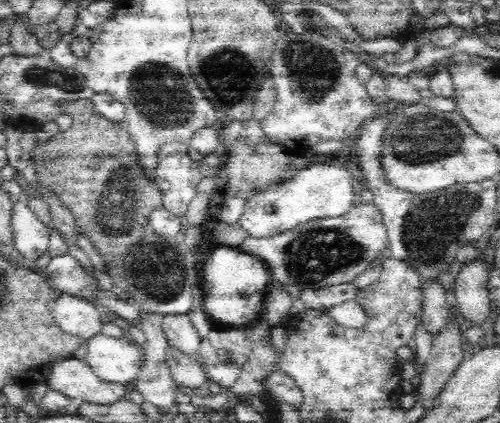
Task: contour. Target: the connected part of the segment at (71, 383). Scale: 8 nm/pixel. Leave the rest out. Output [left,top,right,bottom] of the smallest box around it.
[45,357,133,405]

